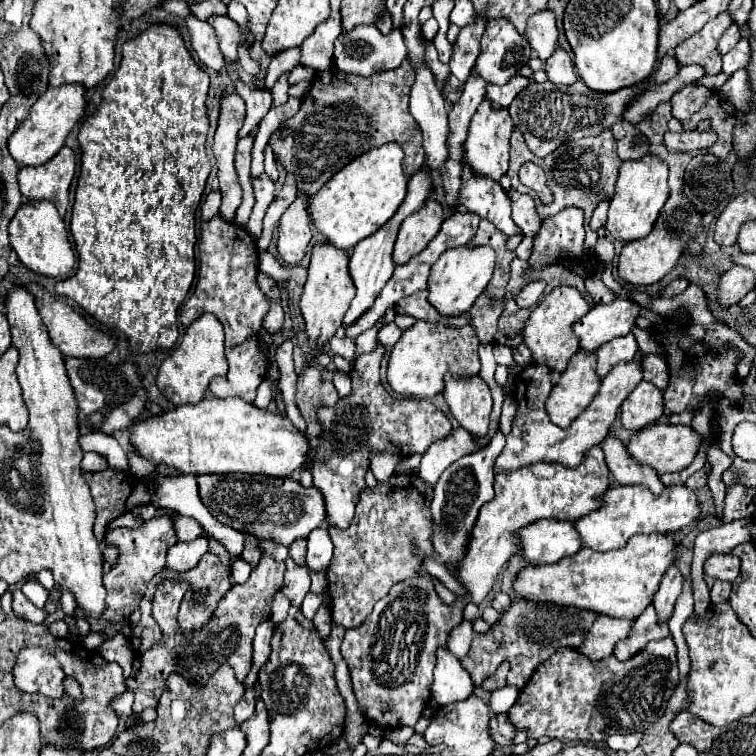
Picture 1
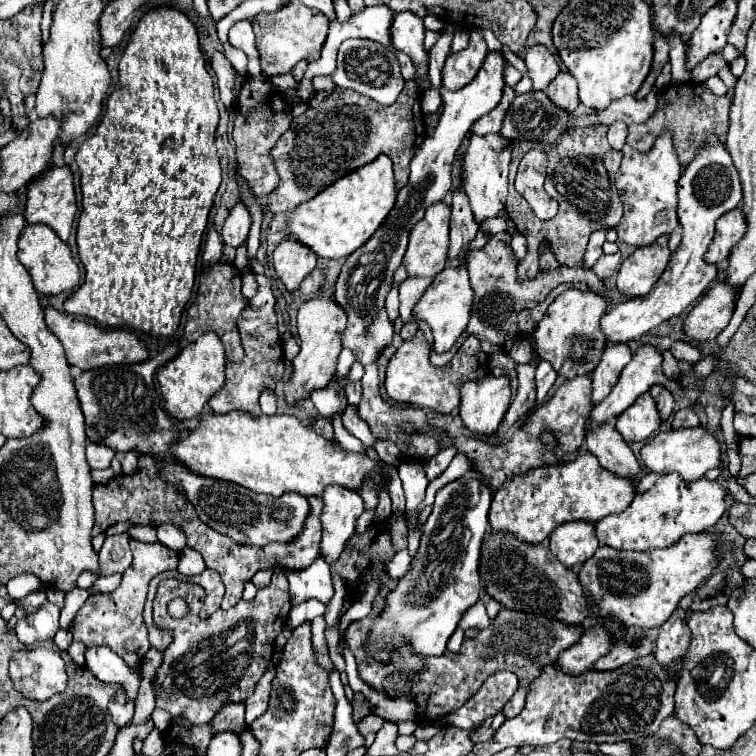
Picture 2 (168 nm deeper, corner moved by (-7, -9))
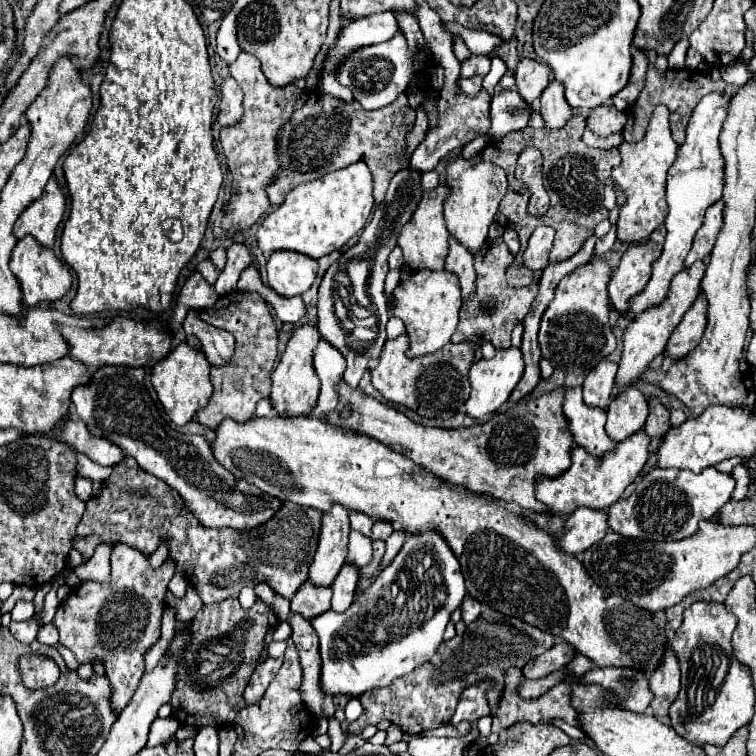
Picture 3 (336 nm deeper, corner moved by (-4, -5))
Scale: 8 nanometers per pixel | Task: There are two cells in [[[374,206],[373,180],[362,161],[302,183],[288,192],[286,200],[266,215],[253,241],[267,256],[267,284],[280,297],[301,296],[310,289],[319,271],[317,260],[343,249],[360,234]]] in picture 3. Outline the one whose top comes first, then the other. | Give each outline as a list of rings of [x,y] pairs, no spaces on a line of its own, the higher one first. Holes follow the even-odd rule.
[[[362,161],[347,165],[343,169],[338,169],[315,179],[302,183],[288,192],[286,200],[276,207],[269,215],[266,215],[258,231],[253,235],[253,241],[258,244],[260,251],[265,256],[273,255],[277,251],[292,251],[295,254],[302,254],[307,258],[320,259],[329,255],[332,251],[343,249],[353,238],[360,234],[374,206],[373,180],[368,166]]]
[[[277,251],[267,258],[267,284],[280,297],[304,294],[316,280],[318,271],[317,259],[292,251]]]

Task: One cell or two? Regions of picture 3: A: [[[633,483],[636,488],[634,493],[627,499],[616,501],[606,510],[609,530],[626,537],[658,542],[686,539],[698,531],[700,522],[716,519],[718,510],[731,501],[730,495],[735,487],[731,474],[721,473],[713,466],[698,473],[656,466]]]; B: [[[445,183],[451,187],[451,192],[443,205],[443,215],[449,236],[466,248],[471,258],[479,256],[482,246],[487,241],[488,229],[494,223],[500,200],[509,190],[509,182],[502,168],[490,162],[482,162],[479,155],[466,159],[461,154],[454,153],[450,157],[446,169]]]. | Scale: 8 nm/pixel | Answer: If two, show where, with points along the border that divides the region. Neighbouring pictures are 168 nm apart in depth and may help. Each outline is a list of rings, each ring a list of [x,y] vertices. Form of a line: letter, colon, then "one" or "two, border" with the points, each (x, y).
A: one
B: one

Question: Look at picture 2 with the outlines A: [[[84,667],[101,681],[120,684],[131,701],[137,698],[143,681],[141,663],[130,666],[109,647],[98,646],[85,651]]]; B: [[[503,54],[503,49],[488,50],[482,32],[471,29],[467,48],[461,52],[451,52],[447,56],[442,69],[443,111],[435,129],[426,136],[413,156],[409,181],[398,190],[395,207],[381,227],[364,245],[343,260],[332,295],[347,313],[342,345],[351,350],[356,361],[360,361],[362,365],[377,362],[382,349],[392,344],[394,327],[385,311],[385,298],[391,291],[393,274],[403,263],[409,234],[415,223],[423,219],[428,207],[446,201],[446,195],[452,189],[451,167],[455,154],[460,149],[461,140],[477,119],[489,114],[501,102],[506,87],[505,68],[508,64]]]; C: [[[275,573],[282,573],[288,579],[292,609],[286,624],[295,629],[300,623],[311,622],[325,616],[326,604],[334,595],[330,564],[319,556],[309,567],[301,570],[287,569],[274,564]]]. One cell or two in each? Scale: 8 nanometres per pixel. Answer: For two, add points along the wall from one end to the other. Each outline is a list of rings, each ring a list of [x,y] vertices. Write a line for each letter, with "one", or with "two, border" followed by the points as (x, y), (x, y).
A: one
B: two, border (488, 50), (478, 71), (467, 84), (454, 91), (444, 88)
C: two, border (292, 604), (302, 602), (307, 598), (318, 598), (325, 604)

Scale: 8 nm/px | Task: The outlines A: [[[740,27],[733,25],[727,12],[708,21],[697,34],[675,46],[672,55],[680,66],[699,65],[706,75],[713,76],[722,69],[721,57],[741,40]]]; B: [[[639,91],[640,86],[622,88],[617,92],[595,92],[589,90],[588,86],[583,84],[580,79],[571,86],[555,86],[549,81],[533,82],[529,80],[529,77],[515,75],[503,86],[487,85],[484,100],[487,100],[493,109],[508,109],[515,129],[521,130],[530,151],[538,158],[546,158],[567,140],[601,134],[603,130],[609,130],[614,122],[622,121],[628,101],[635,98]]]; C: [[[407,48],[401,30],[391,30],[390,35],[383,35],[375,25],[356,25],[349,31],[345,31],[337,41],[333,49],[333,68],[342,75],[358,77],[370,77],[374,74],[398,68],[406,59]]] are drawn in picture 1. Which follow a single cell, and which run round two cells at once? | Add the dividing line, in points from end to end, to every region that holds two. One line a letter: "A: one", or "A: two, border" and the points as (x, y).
A: two, border (732, 25), (719, 37), (716, 44), (716, 49), (721, 56)
B: two, border (530, 80), (513, 98), (507, 106), (508, 108)
C: one

